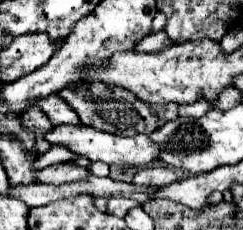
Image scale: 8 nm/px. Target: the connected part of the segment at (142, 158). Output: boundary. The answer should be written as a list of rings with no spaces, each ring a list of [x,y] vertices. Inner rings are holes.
[[[80,124],[78,128],[74,126],[62,126],[62,128],[52,128],[50,132],[46,132],[46,140],[52,144],[52,146],[64,146],[68,148],[70,152],[78,154],[78,156],[84,156],[88,160],[100,160],[100,162],[106,162],[106,164],[120,164],[120,166],[146,166],[150,164],[152,160],[156,160],[158,152],[160,152],[160,146],[154,144],[146,134],[136,134],[136,136],[114,136],[114,134],[106,134],[106,132],[100,132],[96,128],[90,128],[90,126],[84,126]]]

